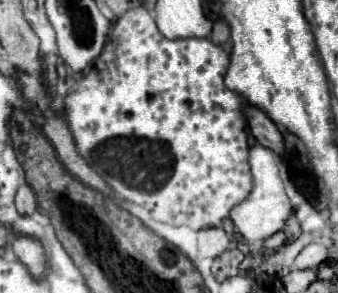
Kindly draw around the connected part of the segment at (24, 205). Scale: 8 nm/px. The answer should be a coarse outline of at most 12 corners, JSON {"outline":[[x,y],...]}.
{"outline":[[22,184],[16,194],[20,214],[38,210],[36,196],[28,184]]}

